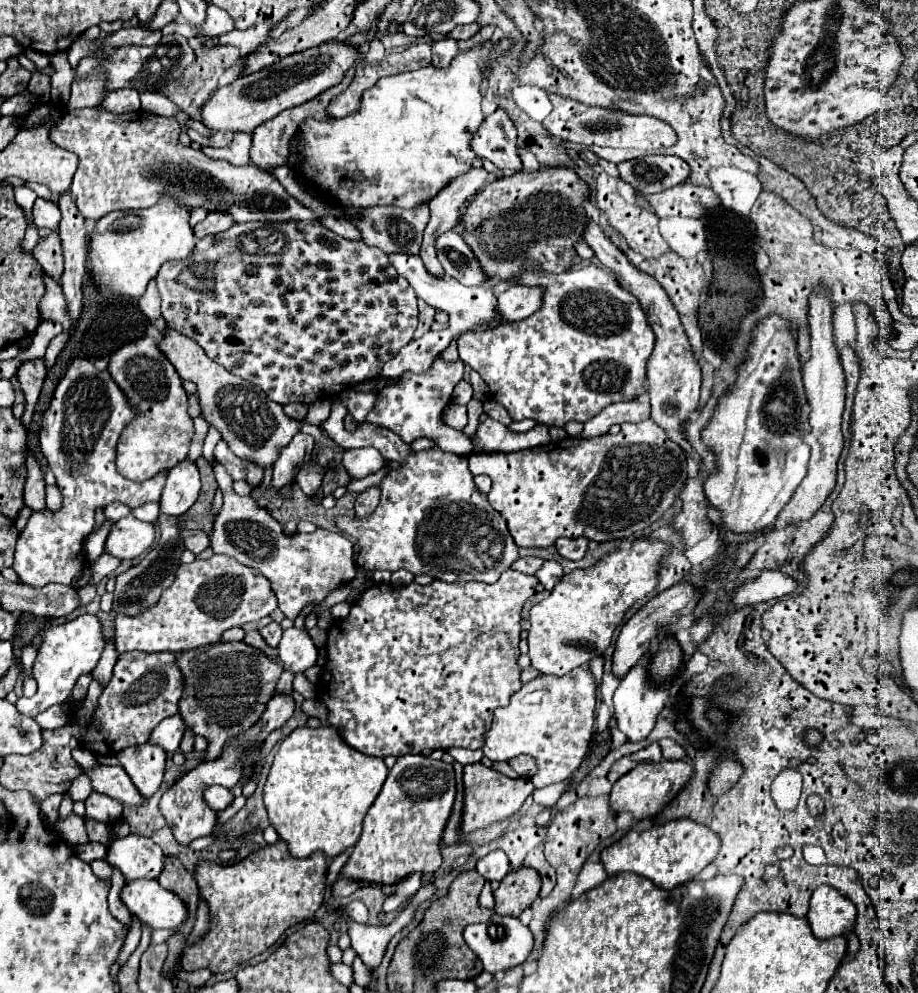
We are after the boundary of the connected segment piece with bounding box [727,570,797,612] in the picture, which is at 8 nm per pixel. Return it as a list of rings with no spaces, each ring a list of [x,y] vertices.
[[[777,570],[775,572],[763,572],[757,580],[751,580],[749,584],[735,590],[733,604],[727,608],[727,612],[731,612],[737,606],[767,602],[773,598],[783,598],[783,596],[791,594],[795,588],[797,588],[797,584],[789,576],[785,576]]]

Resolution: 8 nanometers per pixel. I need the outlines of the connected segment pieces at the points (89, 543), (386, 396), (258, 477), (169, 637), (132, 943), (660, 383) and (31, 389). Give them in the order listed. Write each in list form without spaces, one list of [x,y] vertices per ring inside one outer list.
[[[111,520],[103,522],[103,526],[95,528],[87,540],[85,540],[85,546],[83,546],[83,552],[85,552],[85,558],[89,562],[95,562],[95,558],[99,558],[99,554],[103,554],[103,546],[105,546],[105,540],[107,540],[107,534],[111,530]]]
[[[439,356],[435,358],[427,374],[403,374],[403,378],[397,378],[393,384],[385,386],[377,394],[375,408],[367,414],[365,422],[393,430],[407,444],[415,442],[417,438],[429,438],[443,452],[453,452],[459,456],[471,454],[473,452],[471,440],[463,432],[457,432],[451,426],[447,426],[441,418],[445,406],[451,402],[451,394],[455,386],[463,380],[463,374],[465,374],[465,364],[461,360],[445,362]]]
[[[223,440],[215,446],[215,458],[225,466],[225,470],[231,474],[233,480],[245,480],[251,488],[263,484],[263,468],[257,466],[255,462],[247,462],[235,456]]]
[[[215,554],[209,560],[201,560],[195,558],[191,564],[183,564],[179,566],[179,570],[175,572],[175,582],[163,590],[159,602],[135,616],[127,616],[127,614],[119,614],[115,618],[115,630],[117,630],[117,650],[119,654],[131,652],[131,650],[139,650],[139,652],[183,652],[183,650],[195,650],[199,646],[207,646],[213,642],[221,640],[221,634],[229,628],[235,626],[243,626],[247,622],[257,622],[265,616],[269,616],[273,610],[277,608],[277,598],[271,592],[271,586],[267,582],[267,578],[263,578],[261,574],[257,574],[255,570],[241,566],[239,562],[235,562],[233,558],[227,558],[223,554]]]
[[[131,914],[131,916],[133,918],[133,922],[131,928],[129,929],[130,931],[126,936],[124,945],[119,953],[118,960],[117,960],[120,966],[123,966],[126,963],[130,955],[137,948],[141,938],[141,933],[142,933],[141,923],[135,915]]]
[[[587,220],[585,232],[583,232],[583,242],[589,244],[589,248],[595,252],[595,258],[607,266],[619,282],[623,282],[621,286],[627,288],[631,294],[635,294],[649,318],[649,324],[655,332],[655,350],[647,362],[647,380],[649,380],[649,400],[651,400],[651,418],[663,428],[667,430],[669,438],[673,442],[677,442],[683,450],[693,452],[693,448],[689,446],[689,442],[683,438],[683,424],[687,422],[687,416],[697,408],[699,402],[699,390],[701,390],[701,370],[697,360],[693,358],[689,340],[685,336],[685,330],[681,326],[679,314],[673,308],[669,296],[665,294],[665,290],[659,286],[659,282],[655,282],[651,276],[639,272],[637,268],[633,268],[629,264],[629,260],[625,258],[625,254],[605,236],[605,232],[599,228],[597,222]]]
[[[43,360],[25,362],[25,364],[19,368],[17,376],[19,376],[21,388],[23,388],[23,392],[25,392],[25,400],[27,400],[27,406],[25,406],[25,412],[23,412],[23,416],[21,416],[21,422],[23,422],[25,430],[29,430],[31,418],[33,418],[33,410],[35,410],[35,404],[37,404],[37,398],[39,398],[43,380],[45,380]]]

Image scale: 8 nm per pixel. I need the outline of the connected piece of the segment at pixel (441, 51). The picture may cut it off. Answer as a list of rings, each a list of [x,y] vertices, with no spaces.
[[[443,38],[443,40],[435,42],[431,66],[449,66],[451,58],[455,58],[455,52],[459,52],[459,48],[453,38]]]

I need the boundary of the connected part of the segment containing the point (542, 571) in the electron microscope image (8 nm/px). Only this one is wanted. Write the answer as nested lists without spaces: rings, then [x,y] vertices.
[[[545,560],[545,564],[537,570],[535,576],[537,576],[539,582],[545,586],[545,590],[551,592],[551,590],[555,588],[555,584],[559,582],[559,578],[563,578],[563,568],[561,568],[561,564],[555,562],[555,560]]]

